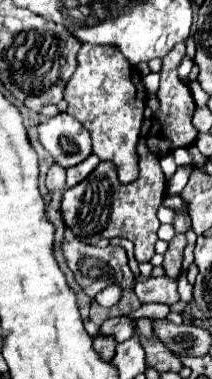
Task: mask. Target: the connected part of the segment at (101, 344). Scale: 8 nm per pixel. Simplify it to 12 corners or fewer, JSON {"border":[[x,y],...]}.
{"border":[[96,336],[94,350],[102,360],[112,360],[116,340]]}

